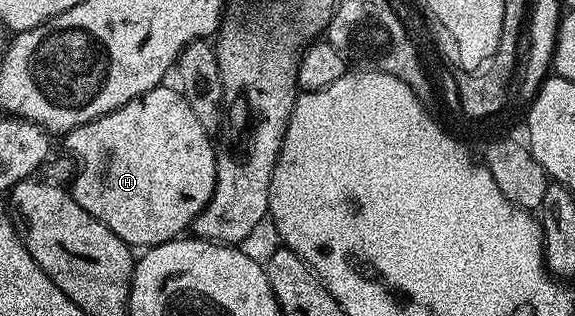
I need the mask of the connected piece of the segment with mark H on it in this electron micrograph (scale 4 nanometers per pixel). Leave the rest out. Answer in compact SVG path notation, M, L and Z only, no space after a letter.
M161 84L150 92L122 104L122 108L112 110L100 118L95 118L93 122L87 122L84 126L68 131L66 135L68 150L72 153L73 160L76 161L76 179L73 180L72 186L70 185L70 193L74 200L78 200L78 204L82 204L82 208L86 208L86 212L90 212L90 216L102 220L102 224L106 224L106 228L110 228L110 232L117 234L129 246L147 248L168 242L171 238L181 237L191 227L192 221L208 207L208 201L214 192L216 183L216 150L214 145L212 146L211 140L213 139L210 137L210 133L198 124L198 118L194 116L190 104L184 99L181 91L176 88L171 90L168 84Z

